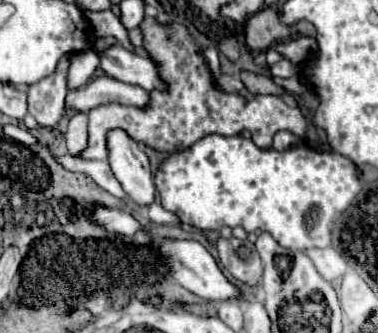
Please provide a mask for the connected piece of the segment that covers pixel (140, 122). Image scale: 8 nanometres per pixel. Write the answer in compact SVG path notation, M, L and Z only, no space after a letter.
M145 18L141 24L145 48L149 50L151 58L159 64L161 76L169 82L169 90L165 92L151 92L151 106L149 110L139 110L133 106L119 106L113 110L113 104L101 106L101 110L93 108L89 116L89 146L81 154L83 160L107 160L107 134L109 130L121 128L133 138L135 142L143 142L155 150L163 152L179 152L189 148L193 142L201 140L209 134L221 136L237 136L241 130L249 130L253 142L259 148L269 148L275 132L289 130L297 138L307 134L307 118L299 108L289 108L277 96L255 96L251 102L243 100L237 94L227 94L219 90L205 66L203 54L189 32L179 26L161 26L153 18Z

